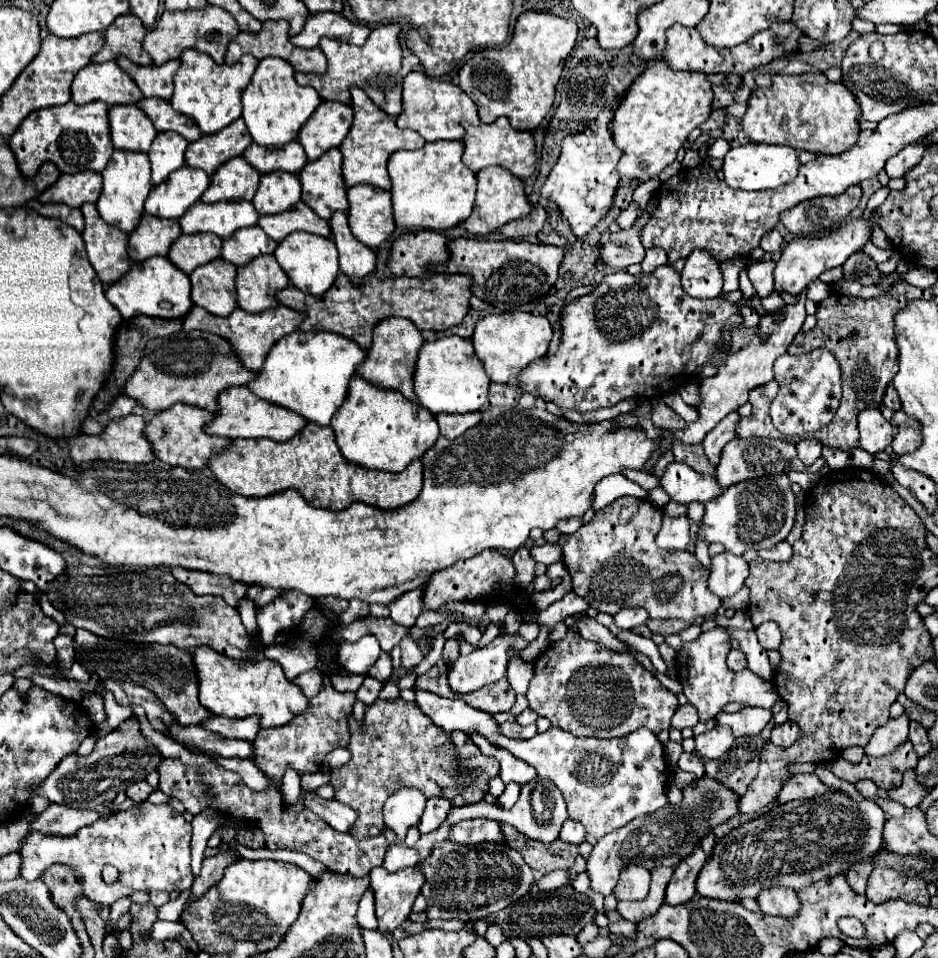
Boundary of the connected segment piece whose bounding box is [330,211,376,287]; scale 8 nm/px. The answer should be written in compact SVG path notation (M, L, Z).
M340 211L334 213L330 219L330 229L332 229L334 243L338 247L338 253L340 253L342 273L346 273L356 283L356 287L360 287L362 279L372 275L376 269L376 253L364 247L364 243L354 239L348 227L346 213L340 213Z

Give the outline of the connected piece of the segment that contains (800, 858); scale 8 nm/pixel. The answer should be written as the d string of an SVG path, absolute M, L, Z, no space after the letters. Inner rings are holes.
M828 791L828 795L818 795L816 799L796 799L788 803L776 803L766 813L746 821L744 825L732 829L724 837L716 839L712 855L706 859L698 879L696 891L700 897L720 899L720 901L740 901L744 897L760 895L764 885L770 887L790 887L790 879L786 877L806 877L804 885L810 887L820 879L830 879L836 875L846 875L846 871L854 863L868 863L874 861L878 851L884 845L882 831L884 831L886 817L878 805L860 805L852 797L842 791Z

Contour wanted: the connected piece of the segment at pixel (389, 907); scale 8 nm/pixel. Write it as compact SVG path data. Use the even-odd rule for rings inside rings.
M382 867L370 871L372 889L376 895L376 919L380 931L394 931L410 915L424 877L416 867L388 873Z

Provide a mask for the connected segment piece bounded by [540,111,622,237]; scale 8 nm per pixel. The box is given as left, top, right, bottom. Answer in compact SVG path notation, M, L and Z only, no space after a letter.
M604 111L596 117L596 123L590 125L592 133L568 135L562 143L562 155L558 163L552 167L548 179L540 189L542 197L552 199L560 207L564 219L570 223L572 233L576 237L588 235L588 231L592 231L606 217L618 191L620 175L616 171L616 165L622 157L622 151L616 147L608 129L610 121L612 111Z

